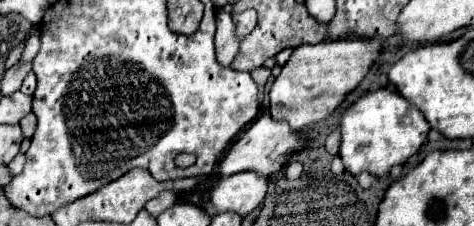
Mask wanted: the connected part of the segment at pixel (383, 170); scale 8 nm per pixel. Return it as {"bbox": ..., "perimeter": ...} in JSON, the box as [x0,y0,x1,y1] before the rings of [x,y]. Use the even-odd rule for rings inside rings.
{"bbox":[338,88,430,176],"perimeter":[[[380,88],[370,94],[360,96],[348,110],[342,112],[342,116],[340,116],[340,152],[338,154],[344,162],[344,168],[354,176],[358,176],[360,172],[370,172],[374,176],[386,176],[394,164],[404,164],[412,154],[418,152],[418,148],[428,138],[428,132],[430,132],[430,126],[418,108],[414,108],[398,92]]]}

